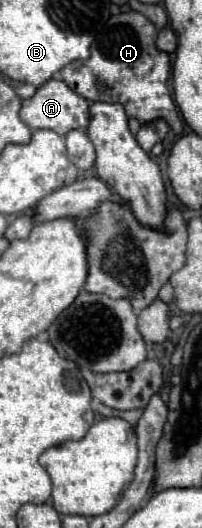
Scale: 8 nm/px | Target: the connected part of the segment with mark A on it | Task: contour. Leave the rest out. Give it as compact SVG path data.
M51 79L45 85L37 89L37 93L31 97L31 101L23 101L21 107L21 119L31 129L51 129L59 135L67 135L73 129L87 129L91 115L89 115L89 101L81 95L77 95L73 89L69 89L63 81Z

